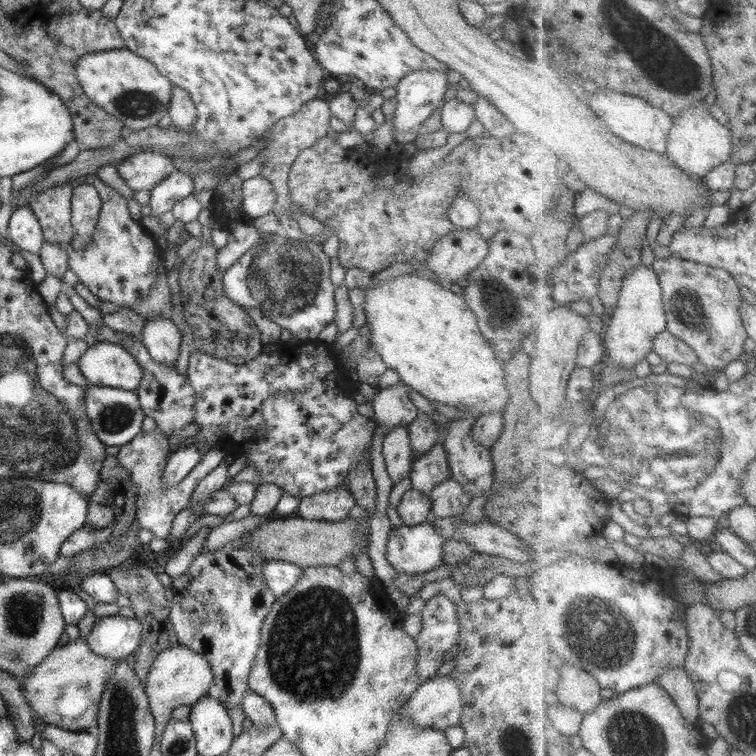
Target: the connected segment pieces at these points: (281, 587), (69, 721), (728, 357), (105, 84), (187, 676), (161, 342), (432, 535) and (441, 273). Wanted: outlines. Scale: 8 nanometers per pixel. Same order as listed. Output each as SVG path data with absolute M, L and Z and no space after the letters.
M270 560L262 565L262 576L266 578L268 590L272 590L275 597L281 597L298 583L302 577L302 568L292 562Z
M82 638L72 642L68 641L66 645L54 648L24 680L19 682L22 695L26 697L30 709L32 709L32 716L38 715L44 721L48 721L48 724L72 732L94 731L98 724L100 696L104 694L104 688L108 684L110 674L114 672L116 662L118 659L104 658L99 654L94 654L94 651L88 647L88 643Z
M674 255L657 259L652 265L664 287L669 332L690 343L708 372L713 373L713 369L724 371L730 362L744 359L746 342L751 337L740 310L744 296L737 278L724 268Z
M116 49L86 54L76 60L74 73L90 101L131 130L140 131L157 126L165 116L169 116L171 80L162 76L154 63L131 50Z
M180 644L170 646L156 656L150 672L146 674L146 682L143 685L146 695L148 695L150 712L155 718L156 738L161 736L166 723L172 718L174 708L194 704L200 698L205 697L212 681L212 667L210 667L208 659L186 646Z
M158 317L146 322L139 338L160 365L172 367L179 360L181 334L171 319Z
M432 521L400 525L389 532L385 556L401 578L410 578L443 564L446 541Z
M455 228L434 244L423 266L434 273L432 280L440 278L438 283L444 285L444 288L449 288L458 278L467 278L468 273L478 268L486 256L486 237L482 237L476 228Z

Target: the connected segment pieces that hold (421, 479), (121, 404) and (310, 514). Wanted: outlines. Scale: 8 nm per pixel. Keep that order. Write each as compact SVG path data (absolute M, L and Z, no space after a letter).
M438 440L432 450L428 450L424 456L416 459L411 467L411 485L422 494L430 494L436 484L442 484L452 479L452 474L447 460L447 452Z
M87 384L84 403L86 416L88 416L96 436L106 446L122 446L130 442L137 434L143 432L142 420L145 415L140 409L140 404L134 391Z
M344 484L334 490L326 490L300 499L297 510L301 517L308 520L342 522L349 518L350 510L355 504L357 502L350 491L349 484Z

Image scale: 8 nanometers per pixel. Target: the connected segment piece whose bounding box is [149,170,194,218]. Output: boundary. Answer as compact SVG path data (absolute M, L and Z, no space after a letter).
M172 171L150 190L151 213L149 215L158 218L164 212L172 210L178 200L194 194L193 190L192 175L186 175L182 171Z

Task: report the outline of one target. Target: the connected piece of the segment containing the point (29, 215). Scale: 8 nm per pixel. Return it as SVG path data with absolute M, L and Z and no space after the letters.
M28 205L13 211L8 222L8 234L13 244L35 254L45 243L41 224Z

